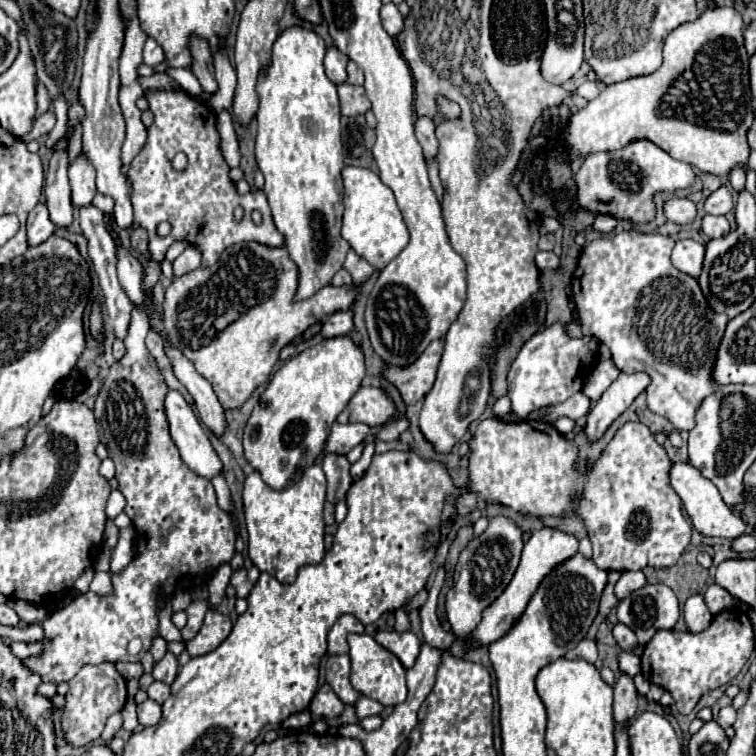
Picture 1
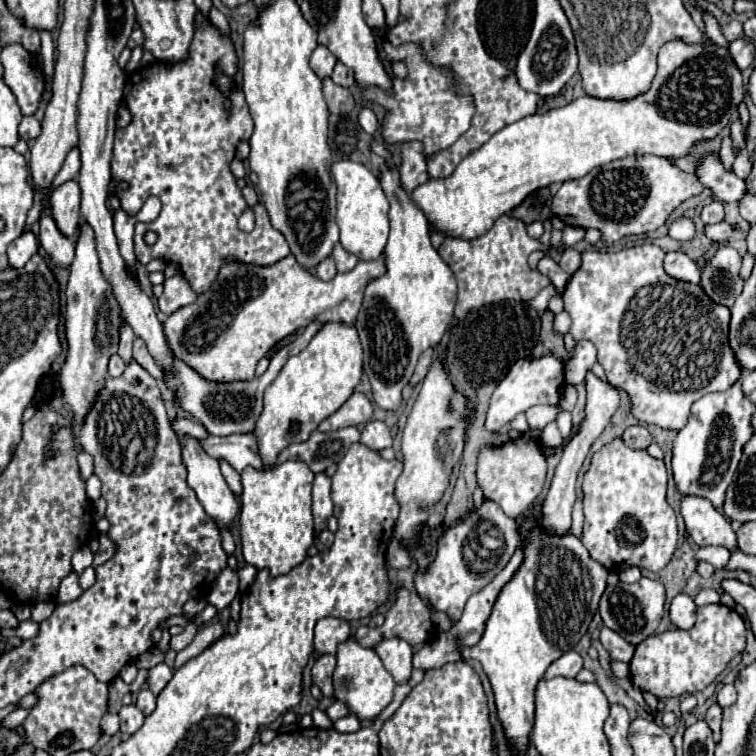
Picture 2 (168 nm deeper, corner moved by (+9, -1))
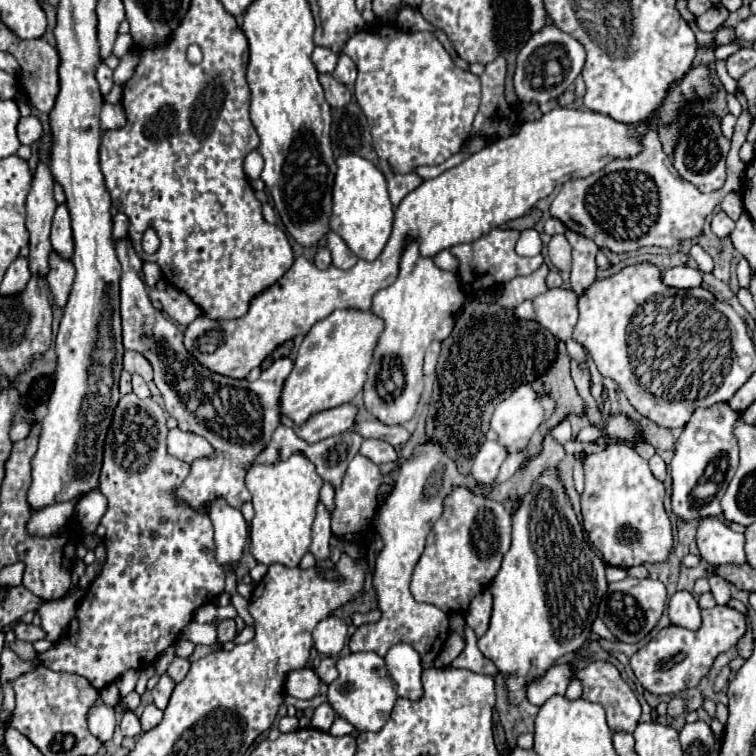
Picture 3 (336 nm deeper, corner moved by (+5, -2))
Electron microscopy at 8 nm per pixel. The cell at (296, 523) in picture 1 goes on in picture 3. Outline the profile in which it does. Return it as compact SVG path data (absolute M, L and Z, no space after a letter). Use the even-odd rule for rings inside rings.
M303 452L291 454L277 464L253 464L245 484L253 496L255 518L251 522L251 554L261 564L297 566L311 544L311 524L323 480Z

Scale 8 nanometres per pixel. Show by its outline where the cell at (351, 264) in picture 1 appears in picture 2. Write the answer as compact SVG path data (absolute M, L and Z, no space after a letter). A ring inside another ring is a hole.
M337 243L335 249L333 249L333 259L335 259L335 265L337 265L337 271L339 271L339 273L351 271L351 269L357 265L357 261L359 261L355 255L351 255L349 251L345 251L339 243Z

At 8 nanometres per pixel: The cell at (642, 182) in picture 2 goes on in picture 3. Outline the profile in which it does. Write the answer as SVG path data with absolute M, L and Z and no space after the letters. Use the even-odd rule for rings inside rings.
M745 110L737 120L731 150L726 156L725 184L711 194L701 194L691 182L677 174L671 158L661 148L657 132L651 130L643 136L643 150L635 158L609 162L603 170L581 180L567 180L551 204L551 216L561 220L569 230L591 238L599 248L607 248L615 254L635 252L643 246L669 250L683 240L693 240L703 234L705 218L713 208L745 180L747 164L739 160L737 152L745 142L749 126L751 116Z

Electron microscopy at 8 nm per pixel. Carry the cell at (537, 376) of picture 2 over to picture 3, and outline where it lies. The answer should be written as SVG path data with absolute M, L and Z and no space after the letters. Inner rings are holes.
M519 386L507 400L503 400L491 418L491 428L497 432L497 442L507 448L509 454L519 452L527 446L531 434L539 428L543 420L547 420L555 410L555 402L551 396L539 398L531 386Z

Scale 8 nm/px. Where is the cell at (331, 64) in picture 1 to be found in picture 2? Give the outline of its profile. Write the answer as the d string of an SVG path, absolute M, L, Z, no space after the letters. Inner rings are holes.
M319 45L319 47L313 51L311 61L309 61L311 69L313 69L315 75L321 77L321 79L331 77L335 63L337 63L337 57L335 57L335 55L325 47L325 45Z

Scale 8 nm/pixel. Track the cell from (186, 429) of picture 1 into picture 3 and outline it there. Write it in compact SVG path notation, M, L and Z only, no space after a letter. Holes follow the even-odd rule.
M217 500L211 506L209 518L215 528L215 546L217 562L223 570L237 570L237 564L243 556L245 542L249 538L249 528L243 520L243 514L231 508L225 500Z

